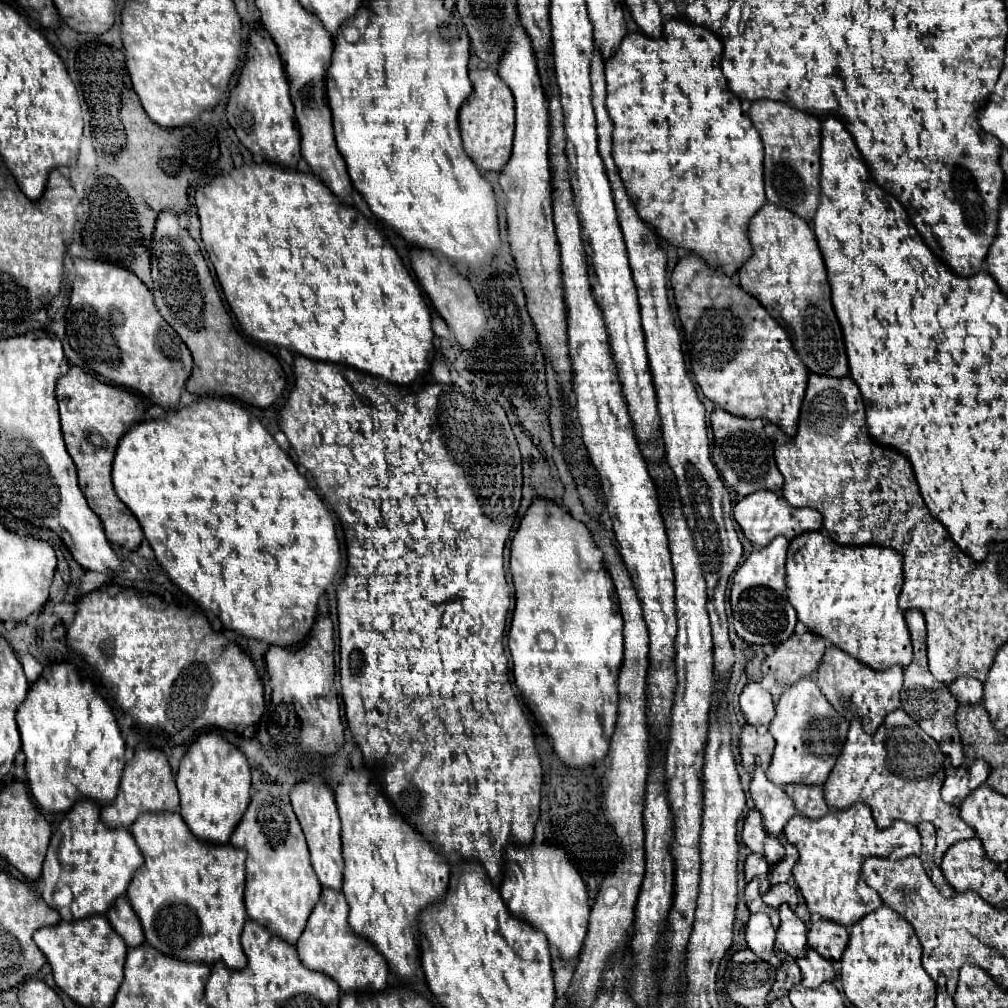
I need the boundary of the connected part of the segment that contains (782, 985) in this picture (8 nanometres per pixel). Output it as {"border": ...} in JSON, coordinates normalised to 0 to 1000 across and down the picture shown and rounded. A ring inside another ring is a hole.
{"border":[[[789,951],[777,953],[777,957],[771,963],[771,973],[767,977],[767,983],[763,985],[763,993],[769,993],[773,989],[779,989],[793,975],[795,975],[795,961],[789,955]]]}

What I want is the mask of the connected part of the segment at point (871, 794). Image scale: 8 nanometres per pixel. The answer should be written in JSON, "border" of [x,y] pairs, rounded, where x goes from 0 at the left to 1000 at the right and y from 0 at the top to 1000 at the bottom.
{"border":[[[894,703],[882,707],[868,729],[856,725],[854,713],[844,713],[836,745],[818,775],[818,795],[828,803],[840,803],[850,795],[862,799],[872,822],[880,822],[888,813],[904,818],[924,814],[930,820],[928,856],[932,858],[936,846],[947,834],[967,830],[967,822],[951,811],[951,801],[934,793],[934,777],[938,773],[936,755],[938,749],[930,743],[930,735],[914,725],[908,713],[902,713]]]}

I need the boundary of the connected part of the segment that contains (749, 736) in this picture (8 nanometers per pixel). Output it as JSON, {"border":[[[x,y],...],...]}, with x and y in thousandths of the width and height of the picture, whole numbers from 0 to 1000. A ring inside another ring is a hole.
{"border":[[[739,719],[733,739],[735,739],[735,757],[741,765],[749,763],[749,751],[755,753],[757,763],[763,761],[769,743],[769,733],[765,731],[765,727],[755,729],[747,719]]]}

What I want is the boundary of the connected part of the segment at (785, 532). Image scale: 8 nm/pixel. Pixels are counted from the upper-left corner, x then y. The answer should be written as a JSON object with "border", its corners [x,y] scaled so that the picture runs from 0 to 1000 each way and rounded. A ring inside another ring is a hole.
{"border":[[[749,487],[749,489],[737,493],[735,497],[731,497],[727,511],[729,511],[729,517],[733,519],[737,531],[747,541],[753,541],[753,543],[763,541],[763,537],[769,535],[771,531],[787,535],[787,533],[791,533],[791,531],[795,531],[799,527],[813,527],[816,523],[814,509],[811,509],[809,505],[799,503],[797,511],[787,511],[787,509],[791,509],[791,505],[787,505],[773,489],[767,489],[767,487]]]}

